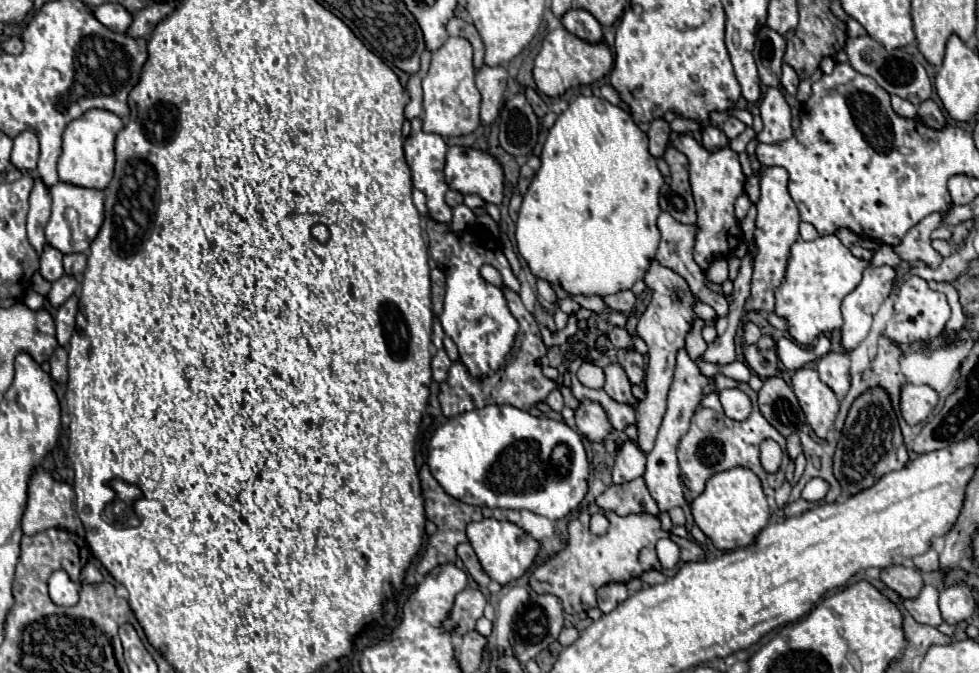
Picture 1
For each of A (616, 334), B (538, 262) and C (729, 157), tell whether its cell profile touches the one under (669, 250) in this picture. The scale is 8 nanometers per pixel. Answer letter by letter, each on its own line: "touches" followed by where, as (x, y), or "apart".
A: apart
B: touches (659, 234)
C: touches (693, 247)

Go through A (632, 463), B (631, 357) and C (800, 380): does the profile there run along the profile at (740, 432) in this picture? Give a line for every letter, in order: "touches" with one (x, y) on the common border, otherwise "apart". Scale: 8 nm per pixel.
A: apart
B: apart
C: apart

